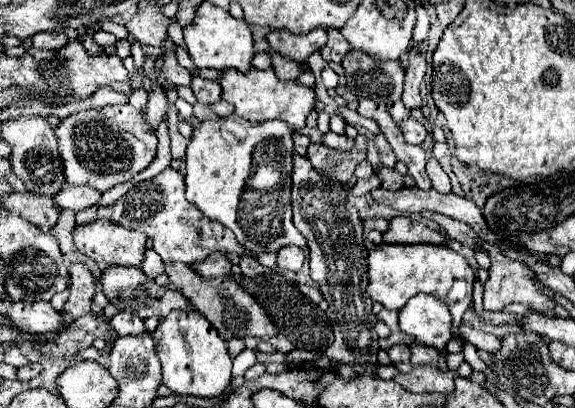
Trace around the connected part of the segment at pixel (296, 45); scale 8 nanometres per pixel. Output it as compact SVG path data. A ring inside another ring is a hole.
M282 29L282 31L268 33L266 41L284 59L306 63L308 57L314 51L318 51L318 49L324 47L324 43L326 43L326 31L324 29L314 29L312 33L306 33L306 35L292 35L292 33L288 33L288 31Z

